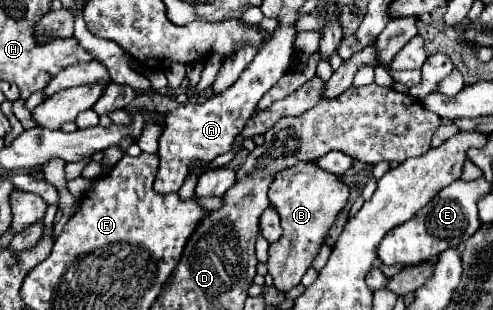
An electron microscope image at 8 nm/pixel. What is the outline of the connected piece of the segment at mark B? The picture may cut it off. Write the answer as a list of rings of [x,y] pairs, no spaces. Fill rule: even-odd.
[[[299,162],[275,176],[275,182],[269,190],[269,200],[281,216],[283,234],[269,246],[267,266],[275,288],[285,294],[295,288],[301,282],[303,274],[309,270],[337,214],[349,200],[349,186],[337,174],[331,174],[329,170],[317,166],[317,162]]]

